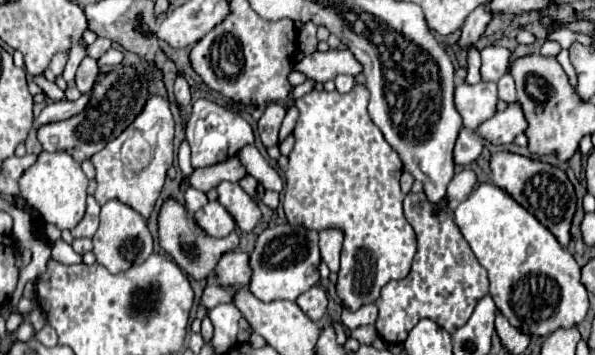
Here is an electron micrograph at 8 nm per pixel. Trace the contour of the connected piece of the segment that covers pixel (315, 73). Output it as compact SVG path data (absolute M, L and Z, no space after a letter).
M345 48L345 50L327 50L327 52L313 52L311 56L305 56L299 60L295 70L303 72L307 78L315 82L327 82L335 80L339 74L357 76L363 72L361 62Z

